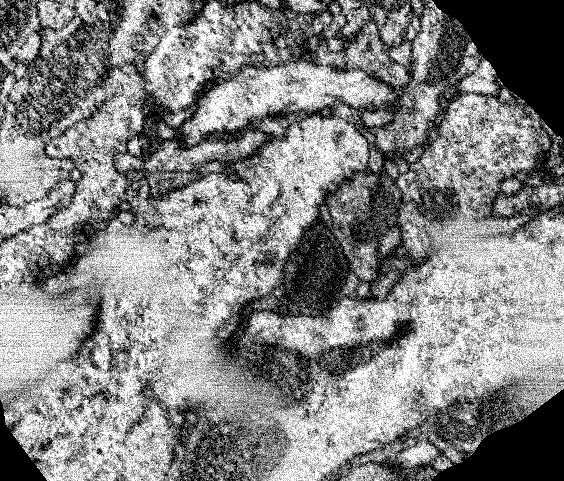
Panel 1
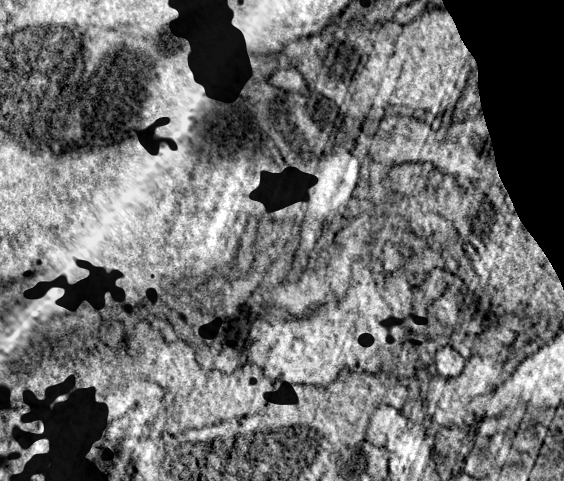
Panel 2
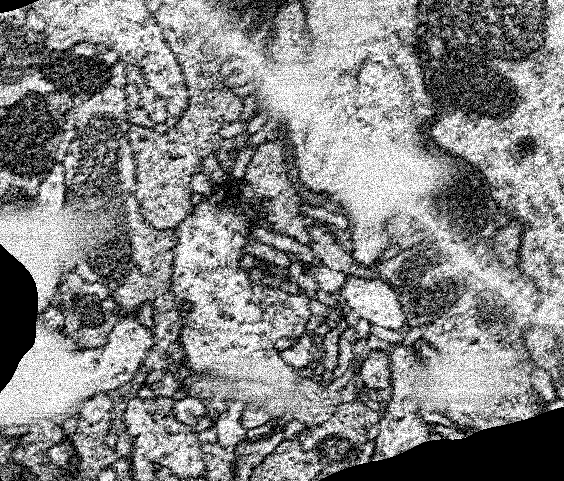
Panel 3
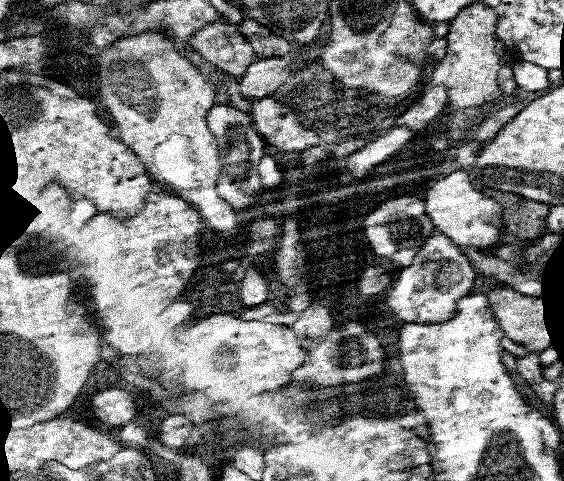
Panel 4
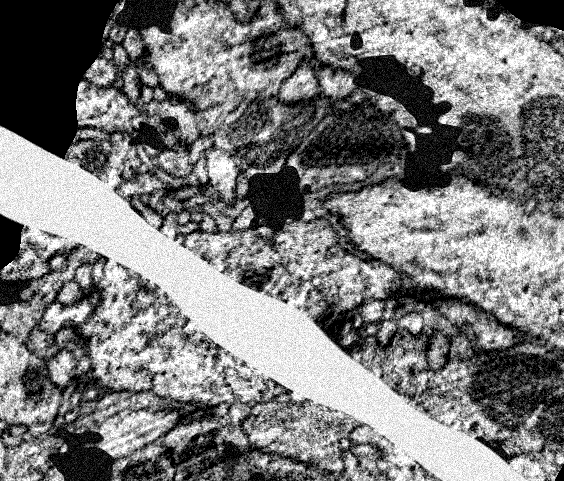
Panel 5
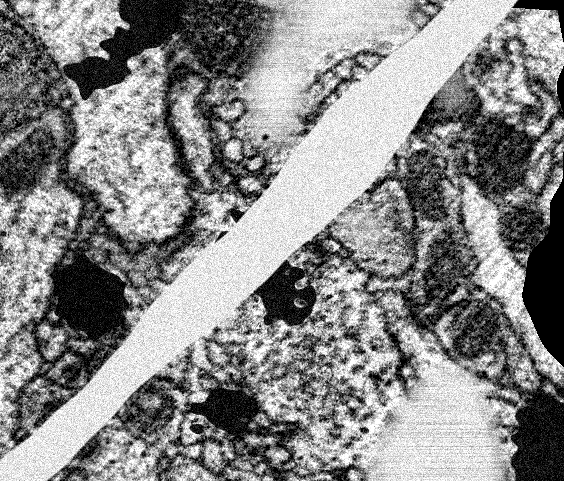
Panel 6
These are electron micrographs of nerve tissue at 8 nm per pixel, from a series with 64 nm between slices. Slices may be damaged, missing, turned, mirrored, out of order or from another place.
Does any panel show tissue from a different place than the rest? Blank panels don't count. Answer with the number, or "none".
4

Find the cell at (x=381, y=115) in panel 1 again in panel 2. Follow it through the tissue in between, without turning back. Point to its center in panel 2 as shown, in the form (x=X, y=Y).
(x=379, y=173)

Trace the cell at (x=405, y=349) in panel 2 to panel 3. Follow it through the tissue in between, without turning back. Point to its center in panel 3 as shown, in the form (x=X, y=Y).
(x=213, y=393)

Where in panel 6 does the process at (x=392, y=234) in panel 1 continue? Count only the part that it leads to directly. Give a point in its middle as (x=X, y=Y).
(x=70, y=372)

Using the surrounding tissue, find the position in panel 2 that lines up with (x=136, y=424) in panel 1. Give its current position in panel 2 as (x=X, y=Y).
(x=18, y=184)

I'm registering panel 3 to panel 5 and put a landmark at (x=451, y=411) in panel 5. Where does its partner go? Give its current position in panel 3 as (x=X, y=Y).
(x=187, y=39)

